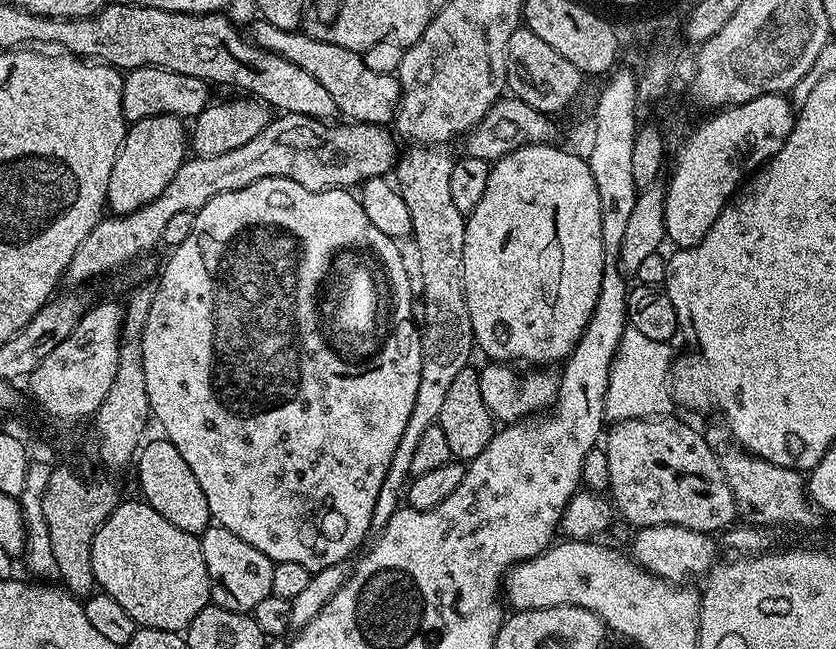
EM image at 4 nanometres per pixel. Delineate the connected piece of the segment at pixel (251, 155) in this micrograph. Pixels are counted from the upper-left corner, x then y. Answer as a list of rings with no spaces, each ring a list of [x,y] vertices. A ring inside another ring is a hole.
[[[289,112],[277,115],[255,138],[250,138],[246,146],[238,146],[238,150],[230,150],[226,154],[214,154],[213,156],[193,155],[185,159],[184,165],[170,178],[166,190],[154,198],[146,206],[134,210],[125,216],[115,214],[105,215],[86,234],[86,242],[78,246],[78,251],[74,253],[74,258],[70,258],[70,266],[66,273],[67,283],[84,284],[87,280],[92,280],[95,276],[104,276],[107,272],[112,272],[115,268],[131,265],[137,258],[151,253],[155,244],[162,241],[162,229],[166,227],[166,222],[174,218],[174,214],[182,212],[199,212],[210,198],[218,198],[218,194],[226,194],[230,190],[242,190],[262,178],[286,178],[298,182],[298,186],[306,186],[306,190],[321,192],[327,188],[347,188],[363,185],[364,181],[372,180],[376,176],[387,177],[396,167],[398,159],[397,141],[393,133],[387,127],[378,124],[358,124],[355,122],[325,122],[315,120],[302,114],[290,114]]]

